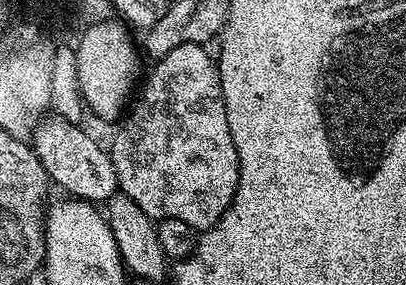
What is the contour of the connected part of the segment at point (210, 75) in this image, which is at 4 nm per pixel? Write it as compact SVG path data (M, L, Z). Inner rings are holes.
M182 44L156 60L141 95L129 115L122 118L119 134L109 144L119 189L152 219L181 219L193 231L211 229L231 206L239 182L237 147L229 135L218 62L197 44Z

